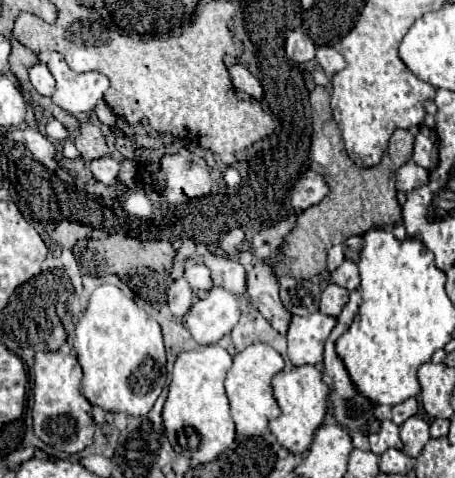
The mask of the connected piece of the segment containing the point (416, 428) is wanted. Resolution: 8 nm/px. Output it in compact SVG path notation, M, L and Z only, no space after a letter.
M411 417L401 425L401 441L403 441L405 455L417 457L429 439L431 437L429 437L429 423L427 421L423 421L419 417Z

